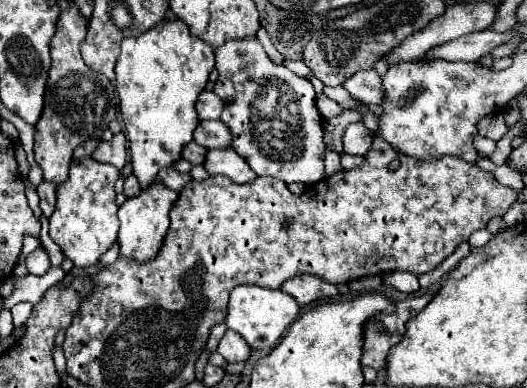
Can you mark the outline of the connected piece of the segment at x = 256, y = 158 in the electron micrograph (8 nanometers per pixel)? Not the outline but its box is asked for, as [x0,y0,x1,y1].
[214,37,324,185]

